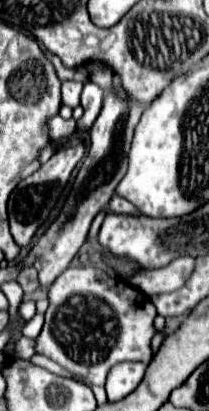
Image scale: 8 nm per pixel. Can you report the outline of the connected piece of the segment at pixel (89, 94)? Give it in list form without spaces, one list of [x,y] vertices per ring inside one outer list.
[[[87,81],[85,87],[83,87],[83,93],[81,93],[81,107],[85,109],[83,117],[79,119],[79,131],[89,131],[93,121],[97,119],[97,113],[101,111],[101,101],[103,101],[103,91]]]

